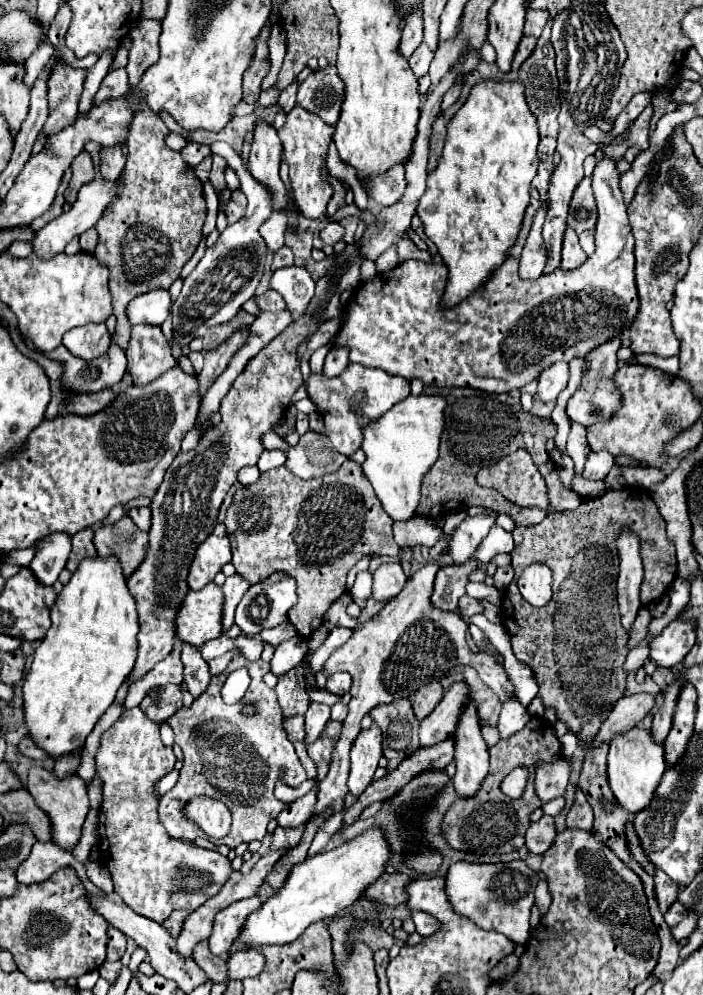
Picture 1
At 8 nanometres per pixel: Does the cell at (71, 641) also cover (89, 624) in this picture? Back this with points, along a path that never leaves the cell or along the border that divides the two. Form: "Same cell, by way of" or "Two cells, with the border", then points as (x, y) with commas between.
Same cell, by way of (78, 630)

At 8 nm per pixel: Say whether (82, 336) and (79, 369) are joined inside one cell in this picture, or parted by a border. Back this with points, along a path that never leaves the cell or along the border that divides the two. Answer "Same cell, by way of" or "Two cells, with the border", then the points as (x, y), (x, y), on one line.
Two cells, with the border (61, 345), (64, 345), (64, 348), (73, 357), (92, 361), (94, 358), (99, 358), (102, 354), (106, 354), (112, 342)

